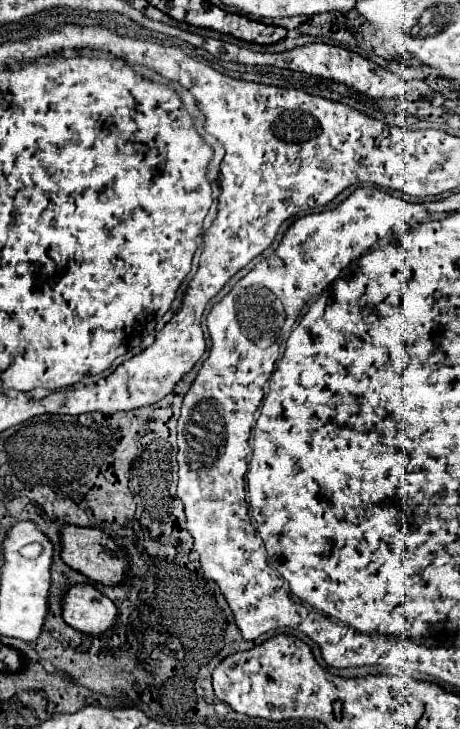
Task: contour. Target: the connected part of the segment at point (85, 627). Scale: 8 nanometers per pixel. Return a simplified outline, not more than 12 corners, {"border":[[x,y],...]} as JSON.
{"border":[[73,586],[63,620],[83,634],[109,632],[117,606],[93,586]]}

